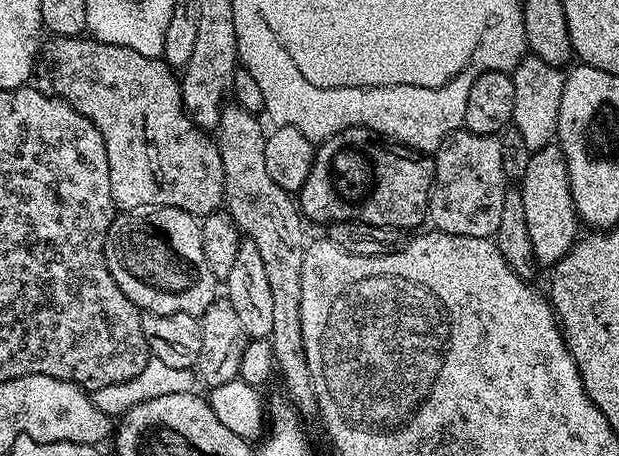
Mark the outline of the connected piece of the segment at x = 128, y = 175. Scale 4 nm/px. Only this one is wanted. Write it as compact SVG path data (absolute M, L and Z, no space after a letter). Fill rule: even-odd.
M51 35L49 39L47 44L45 41L41 45L36 57L33 75L37 87L50 96L68 101L100 130L108 154L108 182L112 182L115 209L179 208L195 218L205 218L223 207L226 198L224 162L220 162L217 139L199 128L187 112L175 69L157 56L145 56L85 35Z

